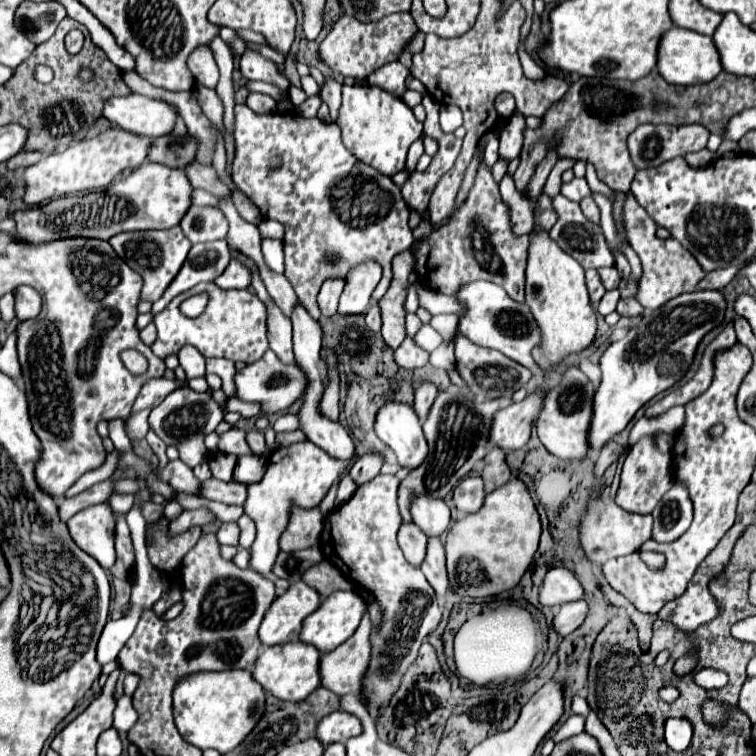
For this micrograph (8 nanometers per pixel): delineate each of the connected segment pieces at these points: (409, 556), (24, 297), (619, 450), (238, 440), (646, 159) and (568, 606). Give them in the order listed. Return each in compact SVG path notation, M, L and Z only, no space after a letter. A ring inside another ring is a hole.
M413 523L409 525L403 525L399 529L399 547L405 555L405 559L413 565L413 567L419 567L421 561L425 559L425 549L427 549L427 537L425 533L421 533L421 529Z
M19 285L13 289L15 295L15 315L17 321L25 321L25 319L33 319L39 315L41 311L41 295L29 287L29 285Z
M609 441L609 443L601 449L601 453L599 453L599 459L597 459L597 463L595 463L595 475L601 477L601 475L605 473L605 469L607 469L613 461L617 461L628 449L628 445L623 447L615 443L615 441Z
M231 427L229 431L221 433L215 453L233 453L237 457L251 455L251 447L247 445L247 433L239 427Z
M641 125L627 141L637 169L657 167L677 155L699 151L707 145L709 131L701 125Z
M581 599L581 601L573 601L573 603L565 603L561 605L559 613L555 615L553 619L553 627L559 635L569 635L573 633L575 629L579 629L587 617L587 603Z

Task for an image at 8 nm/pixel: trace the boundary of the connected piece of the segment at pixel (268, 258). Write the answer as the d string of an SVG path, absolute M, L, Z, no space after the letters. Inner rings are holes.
M261 239L261 251L263 259L269 271L281 275L283 273L283 243L279 239Z

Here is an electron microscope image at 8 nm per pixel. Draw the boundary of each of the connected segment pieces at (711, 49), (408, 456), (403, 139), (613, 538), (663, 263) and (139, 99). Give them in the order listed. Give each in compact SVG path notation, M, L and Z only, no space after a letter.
M673 27L663 35L659 43L657 69L665 77L665 81L677 85L701 85L705 81L711 81L713 77L717 77L717 73L723 71L721 57L717 57L717 47L713 45L713 39L681 27Z
M385 403L377 411L377 437L391 447L397 461L405 469L417 469L429 455L429 447L417 413L405 403Z
M343 87L343 105L337 119L343 133L345 147L363 163L375 167L385 175L395 175L405 169L407 151L411 143L423 133L423 123L419 123L413 111L397 97L375 89L375 87Z
M591 495L587 515L581 521L581 545L587 553L587 557L599 565L613 557L629 555L635 553L647 539L651 539L651 529L653 529L653 519L651 515L637 515L637 513L627 513L615 503L607 501L605 497Z
M627 191L627 199L625 199L625 209L621 213L621 225L625 229L625 237L627 237L629 245L641 257L641 263L643 263L643 275L637 283L635 299L645 309L659 309L673 297L697 289L697 283L705 277L705 271L699 267L695 257L691 253L687 253L687 249L683 249L673 237L659 239L655 235L657 225L649 219L647 211L635 201L635 197L629 191Z
M137 93L111 97L103 109L103 117L107 117L111 125L153 139L171 133L177 123L177 115L179 111L175 105Z

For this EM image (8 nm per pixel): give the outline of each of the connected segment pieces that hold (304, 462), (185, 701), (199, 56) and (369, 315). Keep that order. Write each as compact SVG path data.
M299 441L289 447L277 447L269 455L263 479L247 487L245 513L257 525L257 539L249 549L251 569L257 569L257 573L261 573L263 577L271 575L271 567L275 565L279 553L277 541L289 521L289 509L293 509L293 505L301 505L301 509L317 507L331 489L331 485L341 479L343 471L345 471L345 461L337 461L335 457L329 457L329 453L325 453L321 447L313 445L311 441Z
M215 671L215 673L193 673L175 685L173 691L175 705L175 725L181 737L199 749L217 749L221 755L237 749L245 737L253 731L261 715L265 713L265 689L253 681L251 671Z
M201 45L197 51L193 51L189 55L187 65L189 65L189 71L193 73L197 83L215 89L215 85L219 81L219 69L217 69L217 63L213 59L209 45Z
M377 301L371 303L371 309L365 313L365 323L371 331L379 331L381 329L381 315L379 315L379 307Z

